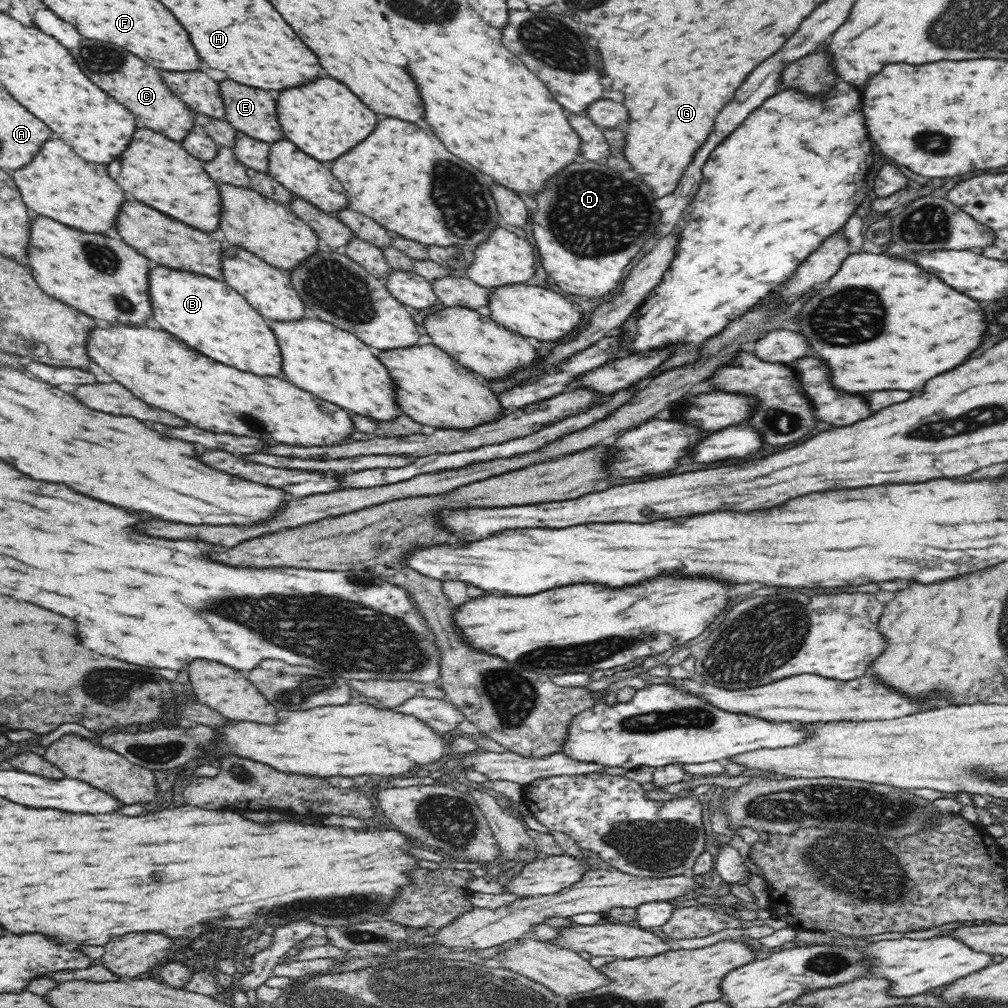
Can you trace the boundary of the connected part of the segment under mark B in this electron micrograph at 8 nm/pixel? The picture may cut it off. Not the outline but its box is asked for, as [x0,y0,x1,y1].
[147,263,283,377]

